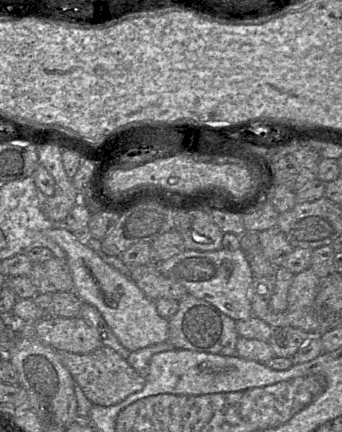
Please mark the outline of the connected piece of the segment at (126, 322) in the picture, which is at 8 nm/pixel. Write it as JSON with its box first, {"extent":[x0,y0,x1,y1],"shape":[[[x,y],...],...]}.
{"extent":[47,228,169,352],"shape":[[[65,228],[47,230],[47,237],[66,253],[74,292],[83,303],[96,307],[119,342],[130,352],[168,341],[169,320],[161,317],[154,300],[148,298],[130,276],[106,263],[82,239]]]}

